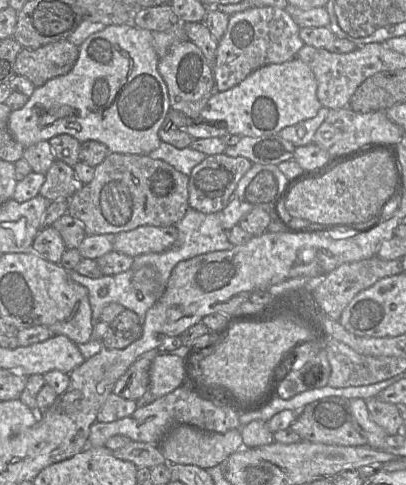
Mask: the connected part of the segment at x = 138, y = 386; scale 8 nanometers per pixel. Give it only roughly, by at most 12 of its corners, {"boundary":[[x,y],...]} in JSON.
{"boundary":[[139,357],[113,393],[138,400],[149,389],[151,359]]}

